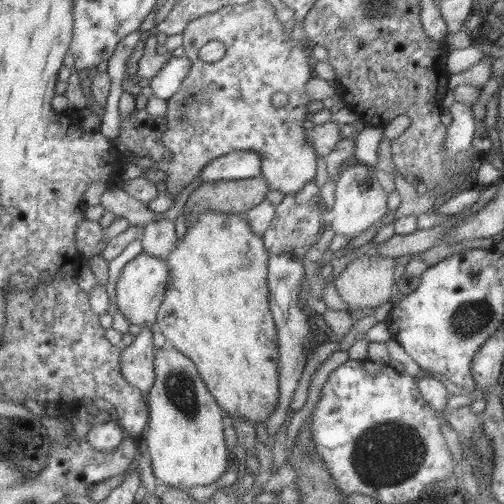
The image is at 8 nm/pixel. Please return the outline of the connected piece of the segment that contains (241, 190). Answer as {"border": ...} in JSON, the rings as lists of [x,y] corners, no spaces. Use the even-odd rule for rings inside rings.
{"border":[[[262,175],[202,183],[189,195],[183,207],[186,226],[206,211],[244,214],[266,199],[270,190],[267,179]]]}

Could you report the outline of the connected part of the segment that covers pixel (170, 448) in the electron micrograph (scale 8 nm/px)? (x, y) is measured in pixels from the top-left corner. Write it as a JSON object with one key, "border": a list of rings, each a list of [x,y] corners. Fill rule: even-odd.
{"border":[[[166,344],[156,350],[154,373],[156,373],[156,380],[152,388],[145,393],[150,420],[147,430],[143,433],[143,450],[149,453],[156,480],[182,491],[215,484],[224,473],[230,470],[233,463],[228,447],[226,447],[226,441],[224,441],[225,414],[222,408],[210,394],[196,364],[171,345]]]}

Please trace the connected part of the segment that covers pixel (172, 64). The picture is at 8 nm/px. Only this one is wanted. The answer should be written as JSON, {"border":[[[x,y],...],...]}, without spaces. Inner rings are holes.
{"border":[[[185,55],[173,56],[158,75],[152,79],[150,87],[158,98],[170,99],[178,90],[191,70],[191,63]]]}

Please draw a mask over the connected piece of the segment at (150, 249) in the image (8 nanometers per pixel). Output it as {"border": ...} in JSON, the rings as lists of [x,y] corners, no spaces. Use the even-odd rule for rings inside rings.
{"border":[[[158,217],[144,225],[144,234],[141,238],[142,252],[165,260],[176,247],[177,240],[175,221]]]}

